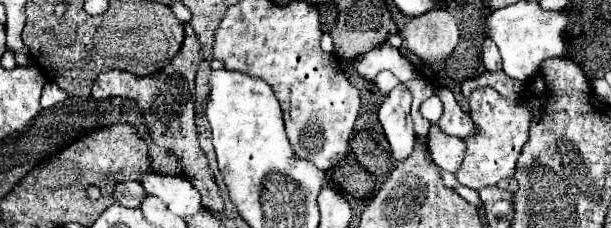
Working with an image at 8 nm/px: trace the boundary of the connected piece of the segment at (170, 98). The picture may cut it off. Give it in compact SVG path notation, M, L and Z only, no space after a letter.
M185 22L183 28L185 28L185 40L181 44L181 50L165 68L161 68L153 76L151 74L133 76L133 74L121 72L121 70L111 70L111 72L99 74L93 84L93 98L105 100L111 96L125 96L125 98L137 100L137 104L141 106L141 110L145 114L153 142L161 148L169 148L173 154L179 156L185 176L201 192L203 206L207 210L221 210L223 198L221 198L219 186L215 184L213 172L207 164L207 156L199 146L199 136L197 136L197 128L195 128L195 74L201 64L201 42L189 22Z

